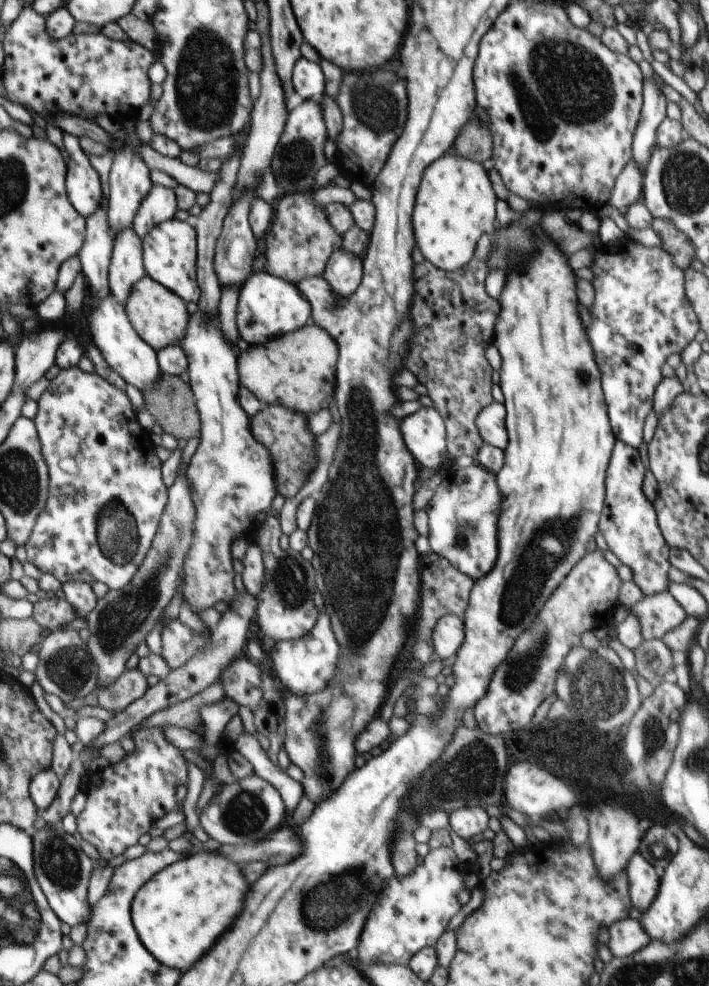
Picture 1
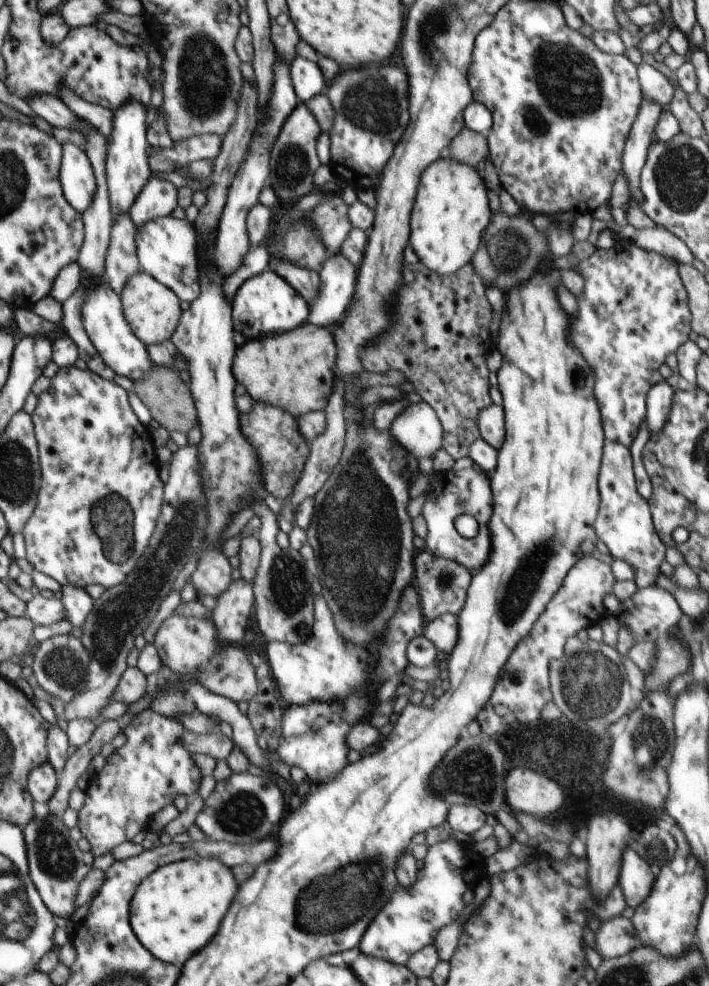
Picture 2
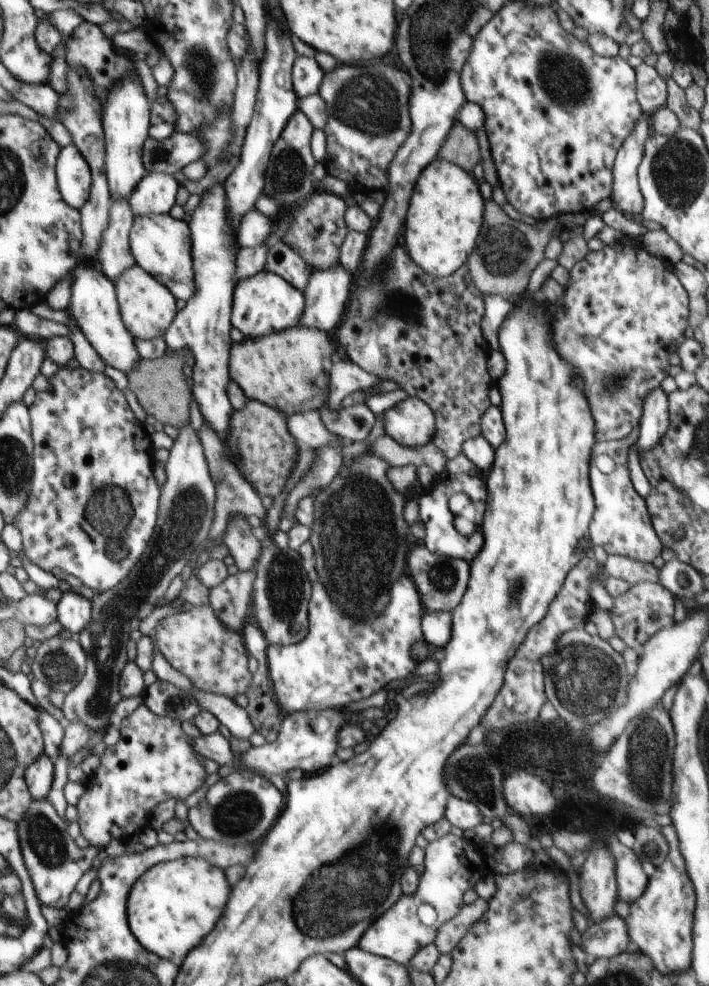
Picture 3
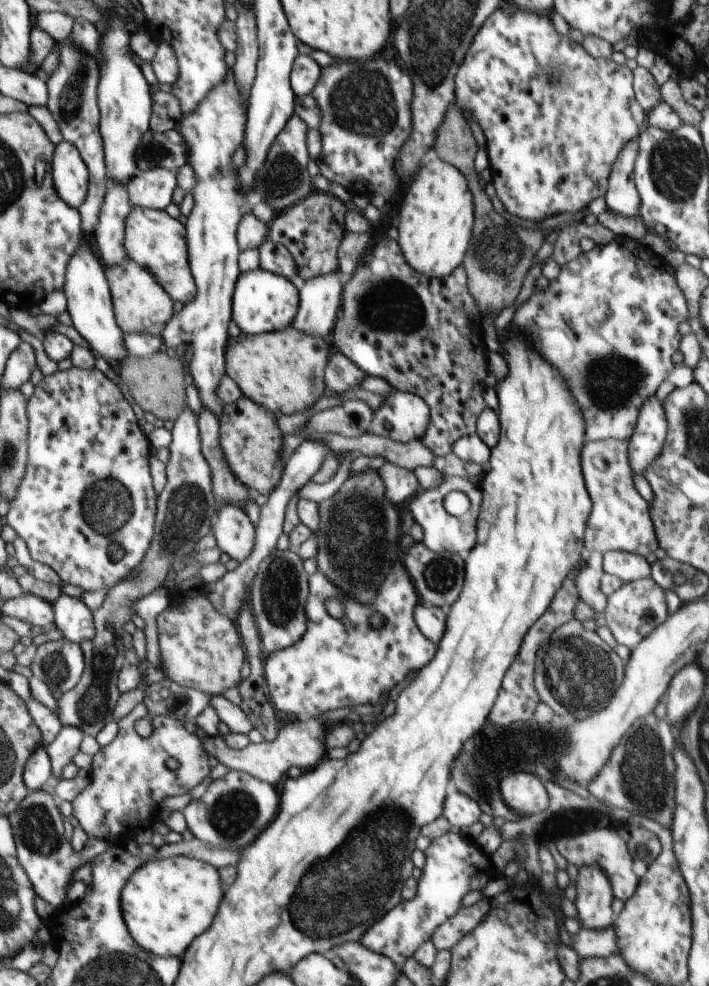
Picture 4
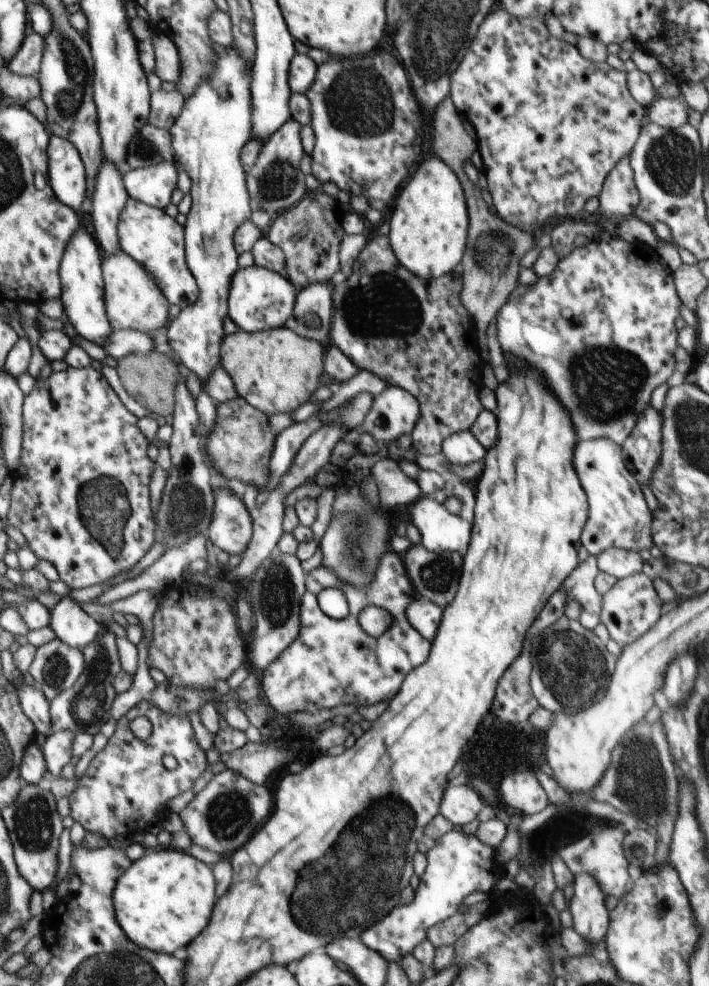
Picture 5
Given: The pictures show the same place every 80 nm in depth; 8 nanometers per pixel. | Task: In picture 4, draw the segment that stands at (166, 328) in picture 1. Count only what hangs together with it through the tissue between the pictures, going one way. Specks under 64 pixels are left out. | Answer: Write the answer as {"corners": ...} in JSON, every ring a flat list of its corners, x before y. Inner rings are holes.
{"corners":[[132,259,122,265,108,267,108,279,114,298,115,314,124,333,160,335,173,317,174,301,158,284,155,276]]}

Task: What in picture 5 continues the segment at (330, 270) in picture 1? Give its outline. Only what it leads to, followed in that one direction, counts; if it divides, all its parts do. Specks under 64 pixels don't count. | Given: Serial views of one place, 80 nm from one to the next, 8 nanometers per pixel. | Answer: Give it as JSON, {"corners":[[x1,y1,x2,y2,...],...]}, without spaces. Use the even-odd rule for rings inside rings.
{"corners":[[316,282,297,292,294,312,285,327,298,336,321,343,332,325,332,283]]}

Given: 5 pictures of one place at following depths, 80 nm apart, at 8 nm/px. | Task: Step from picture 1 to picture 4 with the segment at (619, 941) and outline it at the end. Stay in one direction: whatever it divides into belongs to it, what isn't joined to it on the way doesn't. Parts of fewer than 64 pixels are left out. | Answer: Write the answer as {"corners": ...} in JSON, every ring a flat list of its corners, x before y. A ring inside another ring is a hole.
{"corners":[[610,925,601,931,593,931,581,927,576,935,571,936,573,949,580,959,588,957,607,957,618,952,618,937,615,926]]}

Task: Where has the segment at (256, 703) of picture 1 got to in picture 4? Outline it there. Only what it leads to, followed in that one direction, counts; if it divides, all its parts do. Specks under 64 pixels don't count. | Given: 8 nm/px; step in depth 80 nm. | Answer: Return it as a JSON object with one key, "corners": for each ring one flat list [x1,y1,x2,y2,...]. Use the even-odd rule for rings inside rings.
{"corners":[[179,593,170,605,162,611,156,619,157,635,160,647,160,664,165,676,183,687,192,687,200,692,221,696,224,690,236,688,240,685,240,670,246,660,246,652,242,637,235,621,224,614,220,614,214,605,208,600,206,594,200,596,188,596]]}

